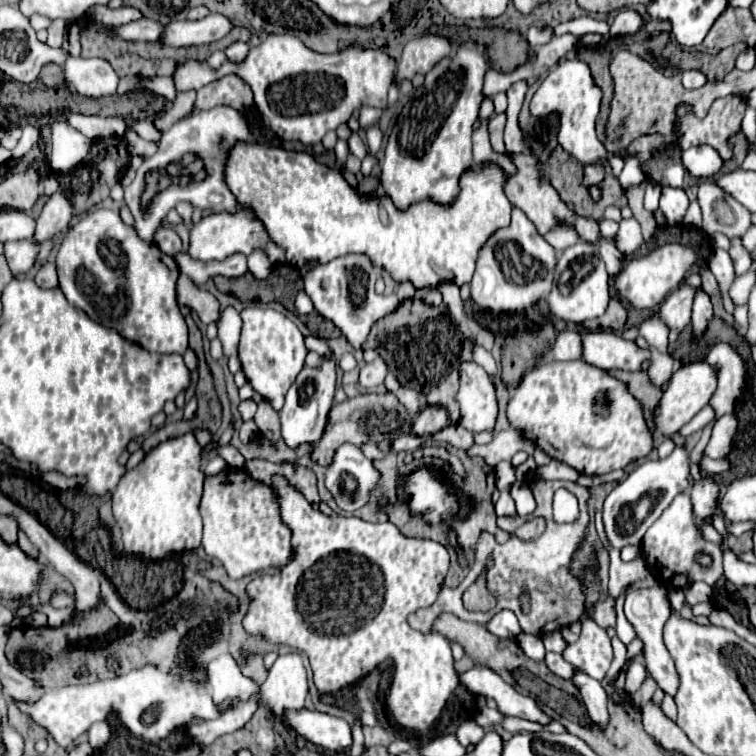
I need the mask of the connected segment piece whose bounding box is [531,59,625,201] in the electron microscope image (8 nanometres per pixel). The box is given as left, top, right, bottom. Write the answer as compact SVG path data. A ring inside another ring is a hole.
M579 59L561 61L557 65L557 69L547 75L547 79L541 83L541 87L535 91L535 95L531 99L531 115L533 117L547 117L553 113L559 117L557 141L573 159L577 159L581 163L583 187L589 191L593 201L601 199L601 183L605 179L603 161L607 161L611 165L611 173L615 177L619 177L623 163L625 163L619 155L609 153L605 149L605 145L595 135L595 119L599 115L599 103L601 103L601 89L595 87L589 65L585 61L579 61Z

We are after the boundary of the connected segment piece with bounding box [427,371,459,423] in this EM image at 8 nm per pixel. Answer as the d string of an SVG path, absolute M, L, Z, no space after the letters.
M453 371L453 373L449 373L449 377L445 377L445 381L441 381L437 387L433 387L427 395L429 405L445 407L449 411L451 423L459 421L459 405L455 399L457 389L459 389L459 377L457 377L457 371Z

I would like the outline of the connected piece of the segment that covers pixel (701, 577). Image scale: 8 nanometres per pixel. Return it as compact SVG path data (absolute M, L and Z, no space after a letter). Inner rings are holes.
M689 491L679 493L671 501L671 505L661 513L661 517L647 529L647 533L641 541L641 553L643 553L643 559L647 561L651 573L659 579L659 583L663 583L667 587L683 589L687 583L693 583L693 581L705 581L707 585L713 585L723 575L721 549L715 543L707 543L699 535L699 527L695 525L695 519L693 519ZM697 553L711 555L711 565L703 567L701 563L697 563L695 561Z

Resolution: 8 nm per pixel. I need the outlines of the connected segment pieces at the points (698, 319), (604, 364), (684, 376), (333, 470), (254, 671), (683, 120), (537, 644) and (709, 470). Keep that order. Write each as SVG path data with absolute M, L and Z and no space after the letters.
M697 287L697 297L693 299L693 337L695 339L699 339L705 333L711 317L713 317L711 299L703 291L703 287Z
M599 331L583 335L583 359L605 371L639 371L643 361L649 359L649 351L637 347L635 341Z
M699 361L699 363L689 363L689 365L683 365L673 377L671 377L671 385L667 387L667 391L663 393L661 401L657 403L657 409L653 411L653 425L655 425L655 431L661 433L661 435L673 435L677 433L685 423L689 423L711 399L713 391L715 391L715 385L717 385L717 377L715 377L715 369L705 363L705 361Z
M345 443L333 453L333 461L325 471L325 487L343 511L357 511L369 501L369 493L377 487L381 473L359 447Z
M257 655L249 657L247 665L243 667L243 673L245 673L245 677L249 677L249 679L257 681L257 685L261 685L265 681L265 677L267 677L267 669L263 667L263 659L257 657Z
M727 95L727 97L721 97L717 101L713 101L709 113L703 117L703 119L697 119L695 113L689 113L689 105L679 105L677 107L677 145L679 149L689 149L689 147L695 147L695 145L711 145L715 147L721 157L725 161L729 161L729 157L733 157L733 151L729 147L729 139L741 131L741 121L743 121L743 115L745 115L745 99L743 97L737 97L737 95Z
M521 633L521 635L517 637L517 643L519 643L519 647L523 649L523 653L525 653L529 659L533 659L533 661L543 661L543 659L545 659L545 653L547 653L547 651L545 651L545 647L543 647L541 637Z
M704 456L698 466L701 471L707 474L719 475L722 472L729 470L731 463L727 458L713 460Z

